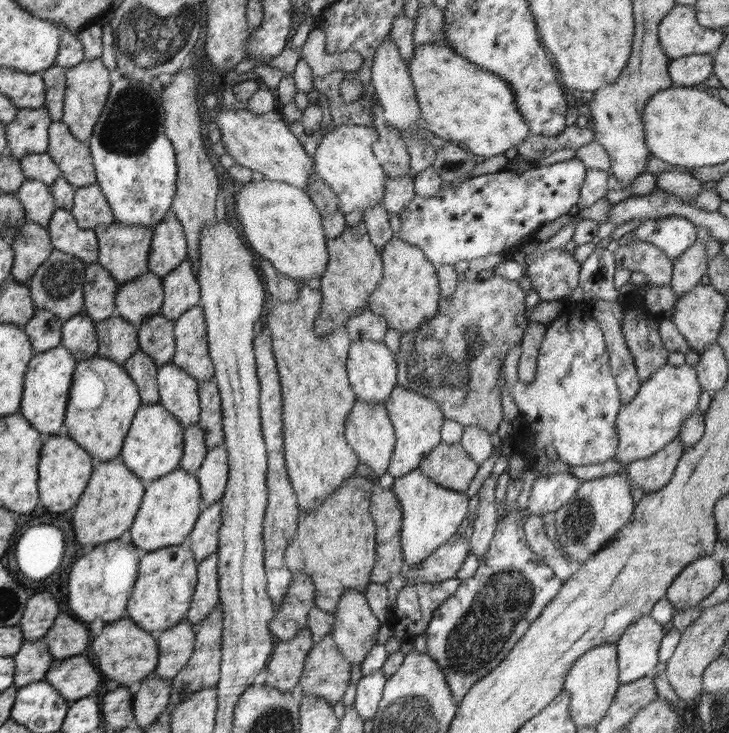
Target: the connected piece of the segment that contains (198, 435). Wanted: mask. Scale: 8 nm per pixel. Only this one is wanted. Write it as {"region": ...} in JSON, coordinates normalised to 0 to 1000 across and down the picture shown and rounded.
{"region":[[[269,577],[252,583],[251,595],[252,614],[246,636],[255,644],[269,647],[285,618],[283,593],[273,577]]]}

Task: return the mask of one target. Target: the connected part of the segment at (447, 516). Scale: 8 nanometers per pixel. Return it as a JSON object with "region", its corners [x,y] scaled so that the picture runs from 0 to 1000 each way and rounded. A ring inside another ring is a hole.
{"region":[[[573,640],[550,651],[542,651],[535,667],[551,692],[550,752],[560,776],[575,771],[605,742],[634,726],[634,715],[650,686],[649,682],[642,681],[638,671],[609,666]]]}

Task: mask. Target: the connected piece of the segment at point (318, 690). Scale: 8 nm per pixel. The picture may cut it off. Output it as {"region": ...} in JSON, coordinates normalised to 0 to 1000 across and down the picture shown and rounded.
{"region":[[[449,865],[422,888],[410,925],[417,948],[442,951],[458,963],[469,954],[480,932],[481,907],[472,900],[457,868]]]}

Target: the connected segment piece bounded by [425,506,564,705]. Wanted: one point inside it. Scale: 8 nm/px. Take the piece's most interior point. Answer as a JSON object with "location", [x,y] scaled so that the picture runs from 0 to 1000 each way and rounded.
{"location":[649,859]}

